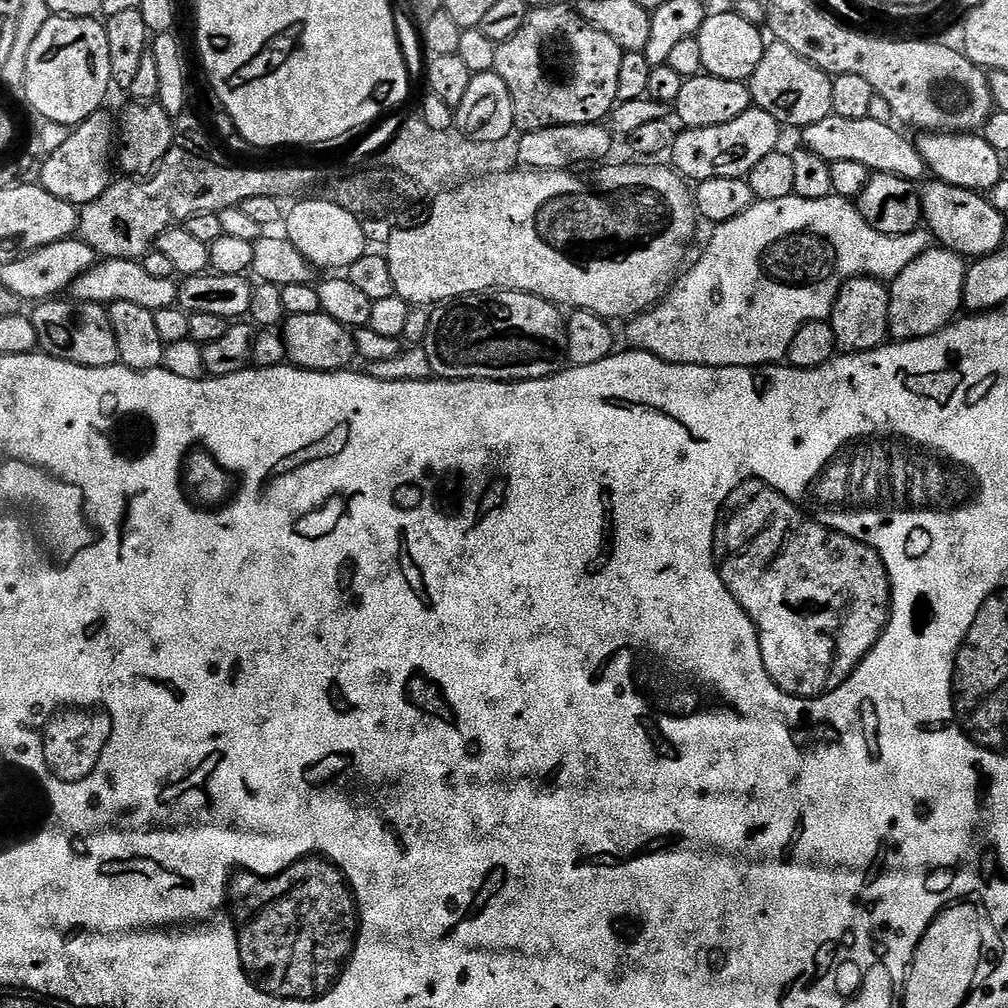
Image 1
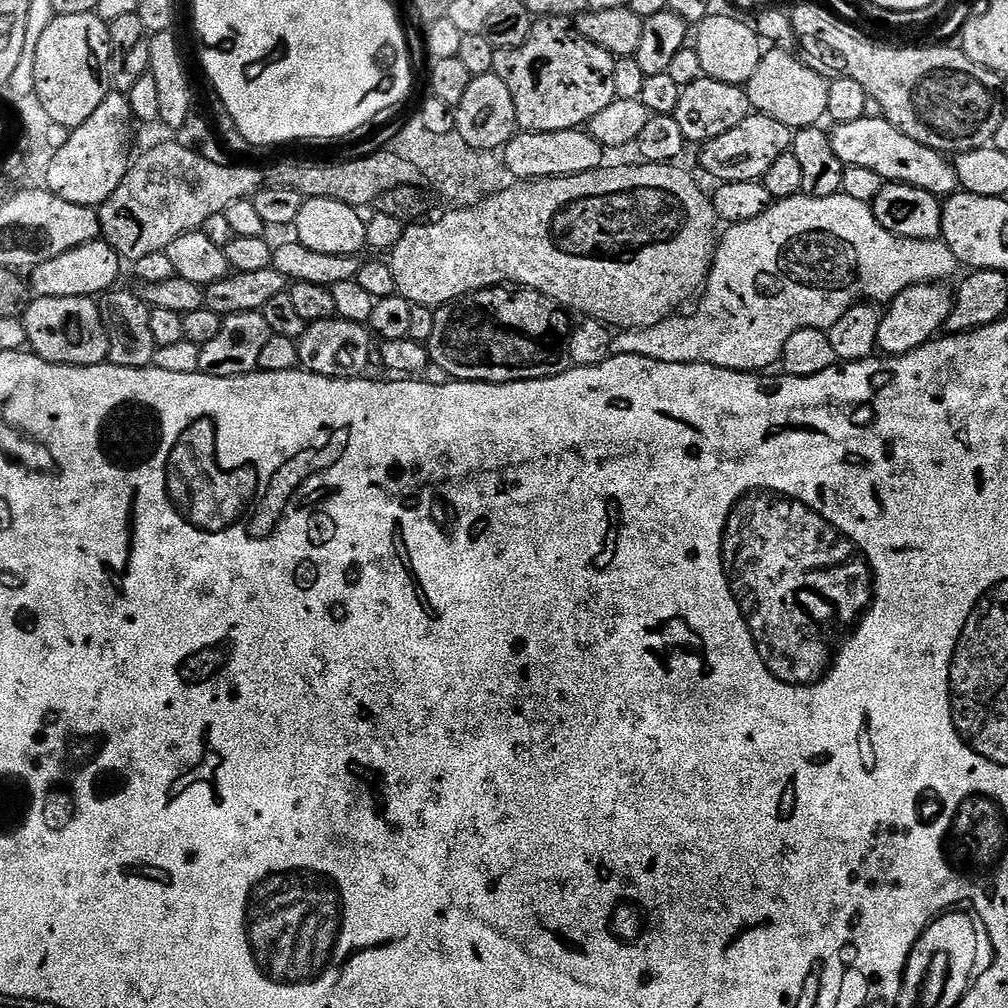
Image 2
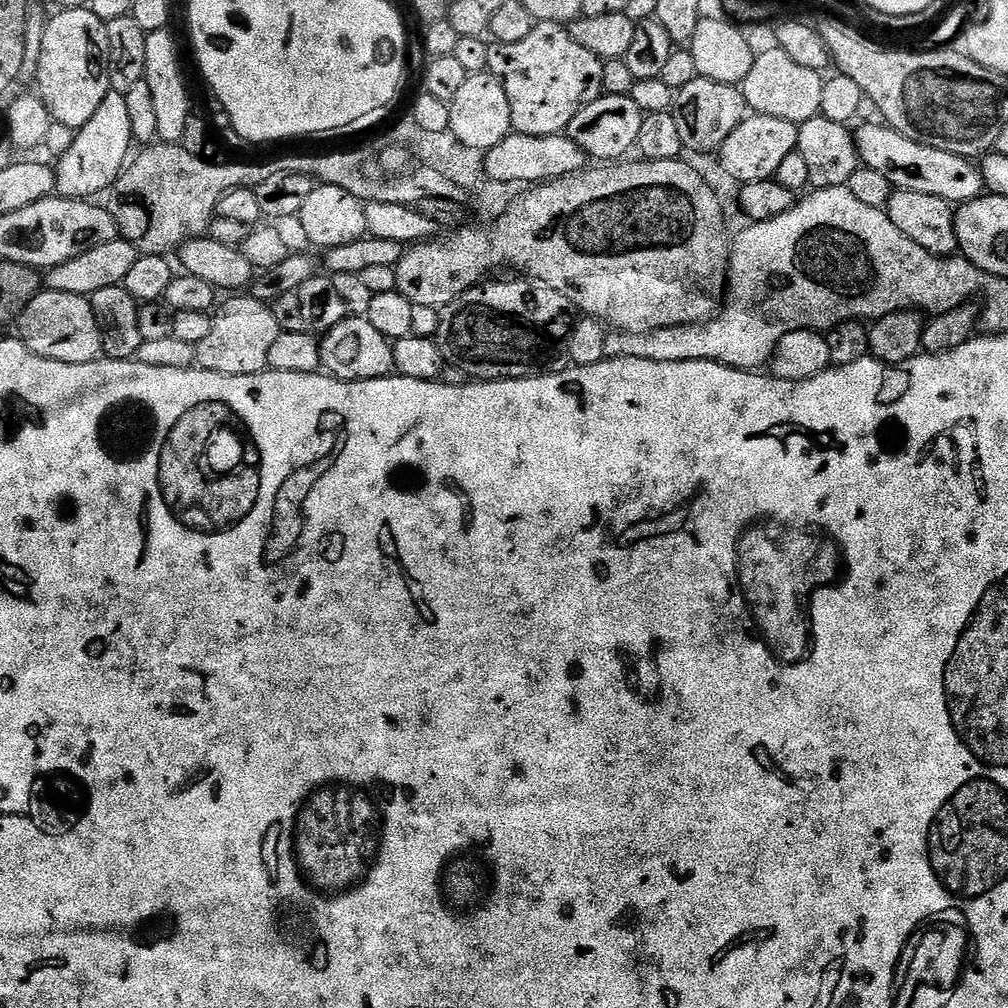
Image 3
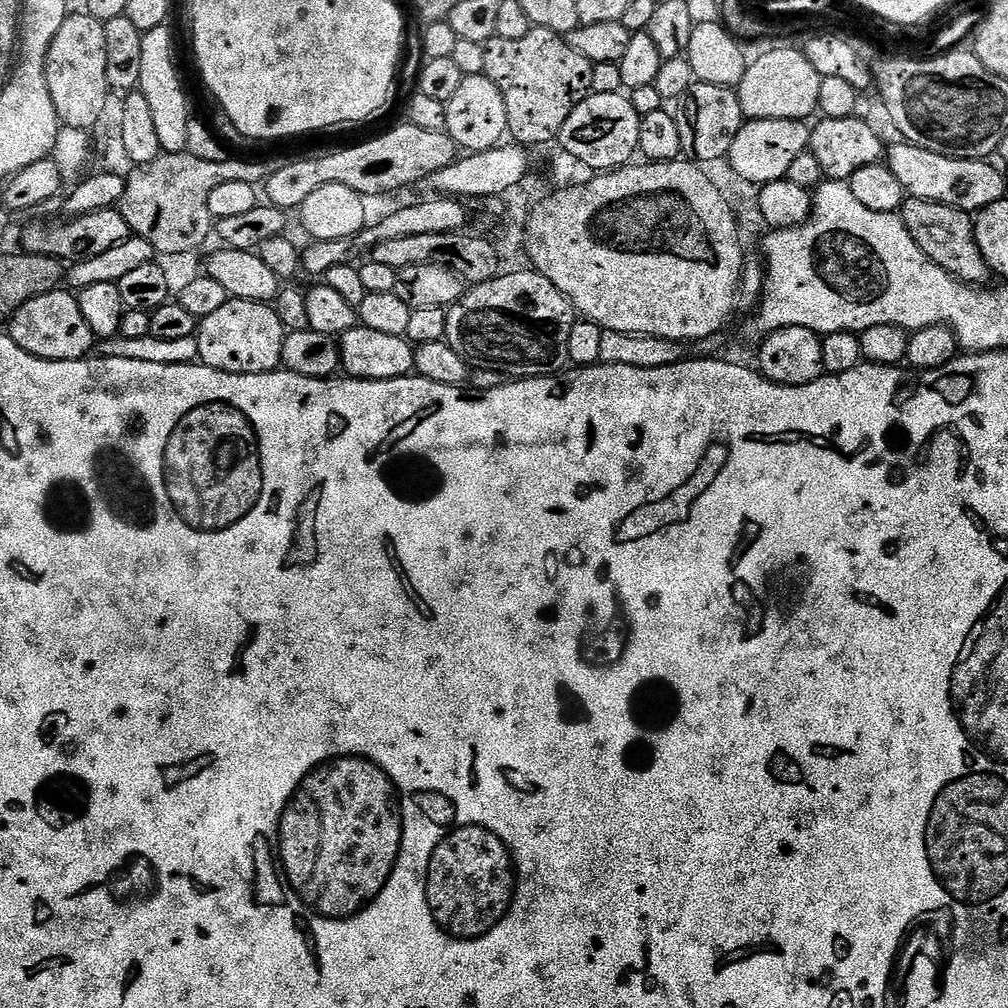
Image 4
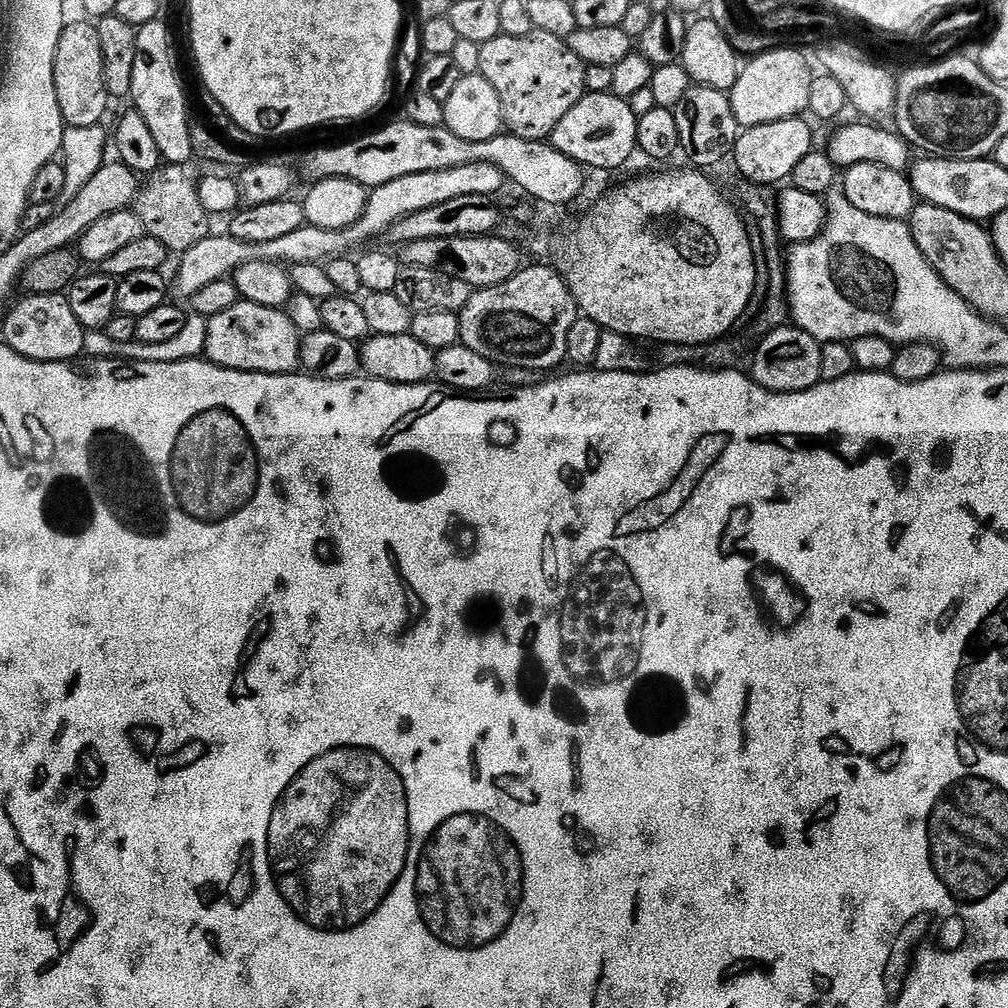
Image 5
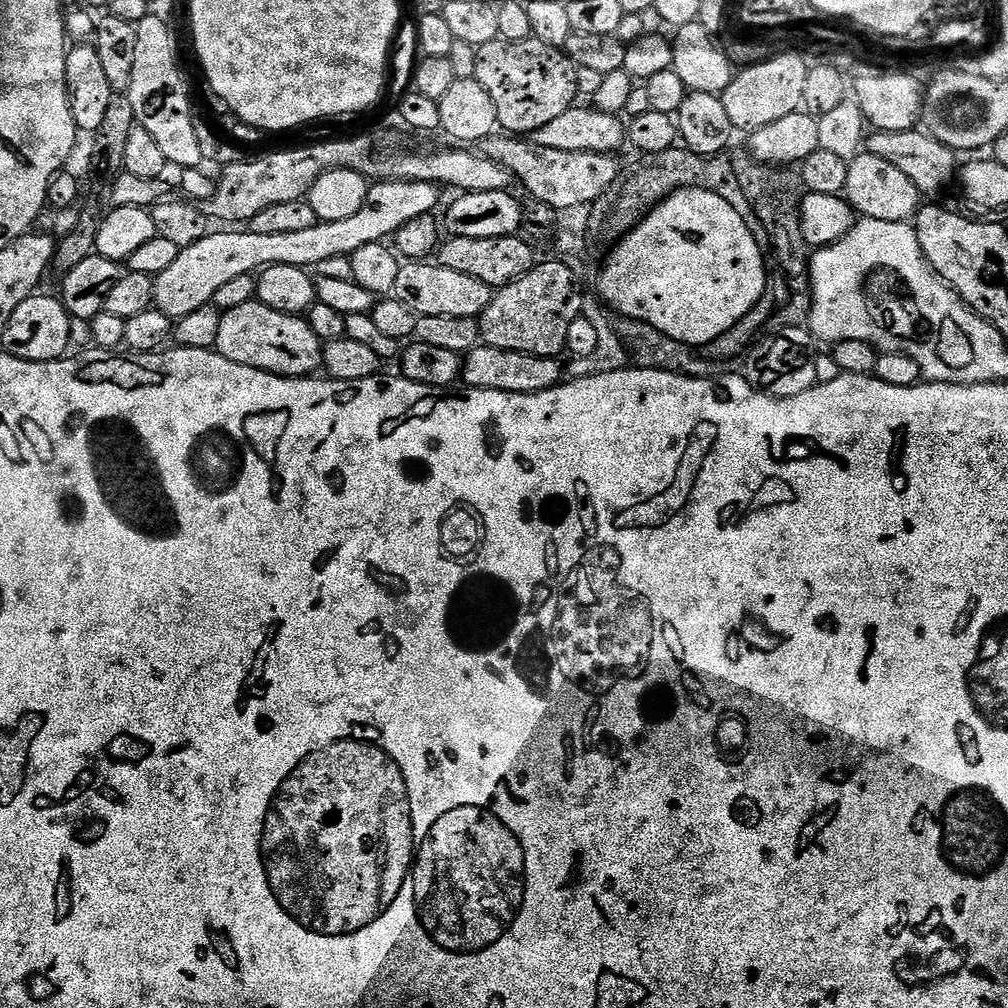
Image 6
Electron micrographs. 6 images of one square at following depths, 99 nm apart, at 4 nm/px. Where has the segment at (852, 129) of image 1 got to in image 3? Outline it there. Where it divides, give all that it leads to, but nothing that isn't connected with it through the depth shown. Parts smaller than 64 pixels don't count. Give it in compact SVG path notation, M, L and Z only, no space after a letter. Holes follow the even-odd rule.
M883 122L864 124L855 129L856 149L860 163L878 174L886 174L897 189L914 190L918 194L934 194L953 206L977 200L985 191L984 179L979 167L969 157L950 154L946 150L934 150L922 142L914 142Z

